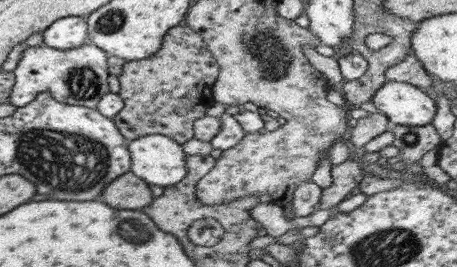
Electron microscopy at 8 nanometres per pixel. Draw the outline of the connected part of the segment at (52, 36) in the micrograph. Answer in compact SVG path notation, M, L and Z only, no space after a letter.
M85 16L58 18L42 31L42 44L55 50L74 49L87 43Z

